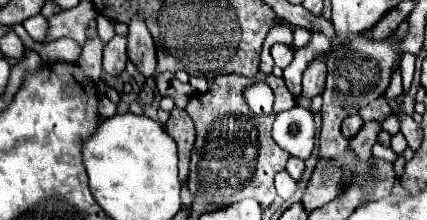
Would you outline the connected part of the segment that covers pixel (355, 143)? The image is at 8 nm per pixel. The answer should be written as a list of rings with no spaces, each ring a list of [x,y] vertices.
[[[376,120],[364,122],[360,132],[350,140],[350,148],[358,154],[360,160],[370,160],[372,158],[372,146],[376,144],[380,130],[382,130],[380,122],[376,122]]]

